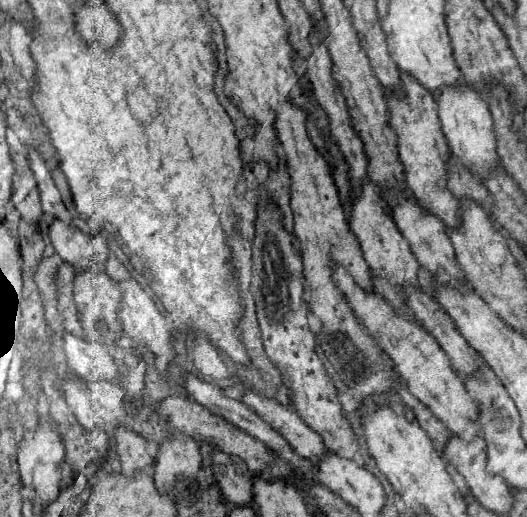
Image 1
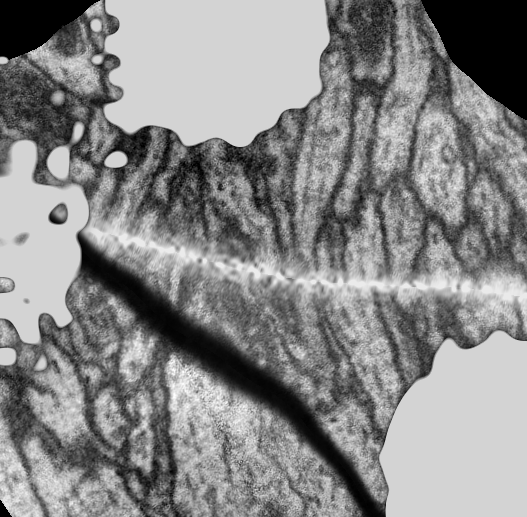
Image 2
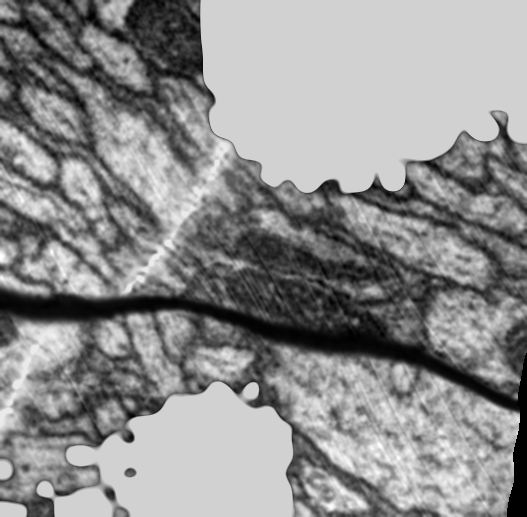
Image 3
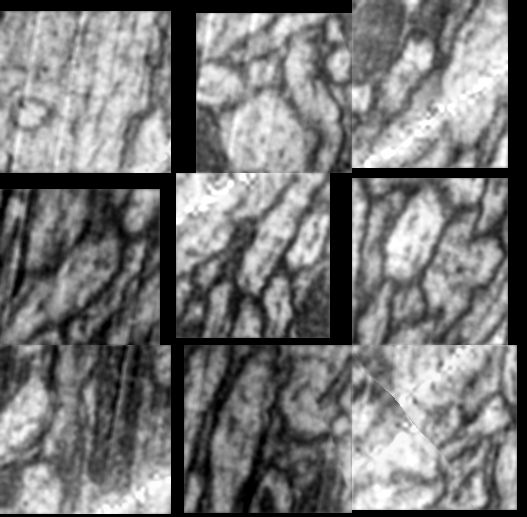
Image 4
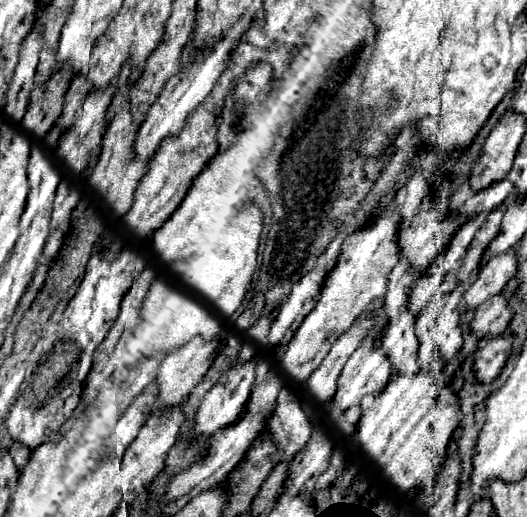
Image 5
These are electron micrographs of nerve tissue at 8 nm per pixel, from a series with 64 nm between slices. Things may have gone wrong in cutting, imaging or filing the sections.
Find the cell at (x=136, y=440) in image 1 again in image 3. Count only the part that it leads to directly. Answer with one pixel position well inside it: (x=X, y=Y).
(x=111, y=337)

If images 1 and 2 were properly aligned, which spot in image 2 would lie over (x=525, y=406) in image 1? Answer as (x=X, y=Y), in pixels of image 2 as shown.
(x=398, y=0)

